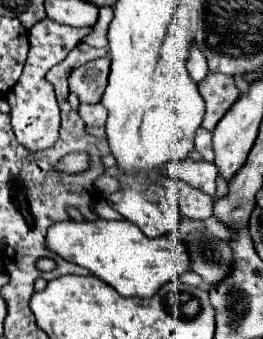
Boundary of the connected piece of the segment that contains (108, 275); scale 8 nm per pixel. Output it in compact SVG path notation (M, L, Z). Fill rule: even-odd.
M62 221L48 229L48 249L64 257L66 261L78 263L92 271L108 285L112 285L124 297L154 297L154 293L174 277L192 271L190 253L184 243L170 239L170 235L160 235L158 239L148 239L134 223L120 221Z

